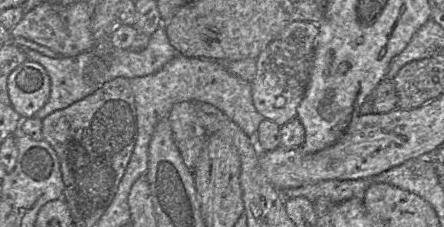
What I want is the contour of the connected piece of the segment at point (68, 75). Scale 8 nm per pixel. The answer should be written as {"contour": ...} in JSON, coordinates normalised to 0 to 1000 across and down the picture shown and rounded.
{"contour":[[[63,211],[52,216],[61,269],[95,286],[113,344],[110,427],[74,515],[95,529],[113,498],[153,471],[225,383],[194,361],[191,304],[218,256],[205,225],[164,251],[115,256]]]}

